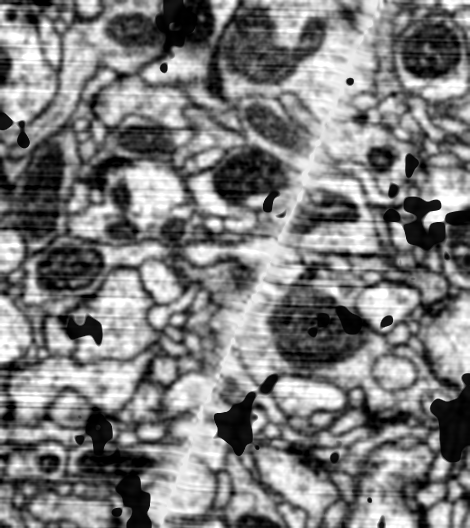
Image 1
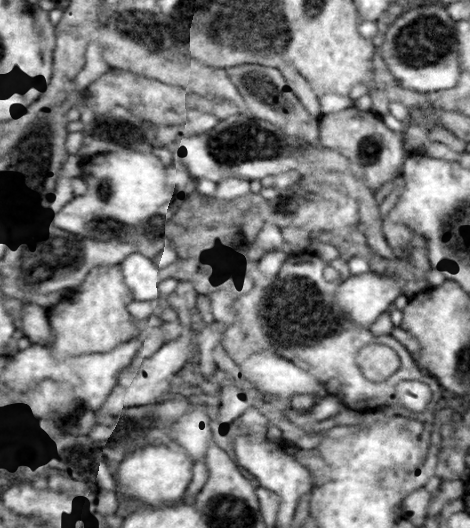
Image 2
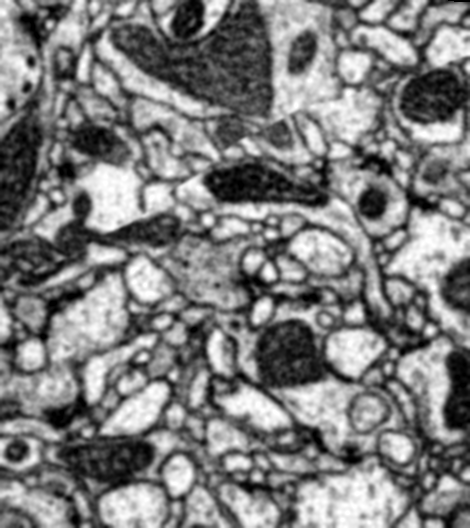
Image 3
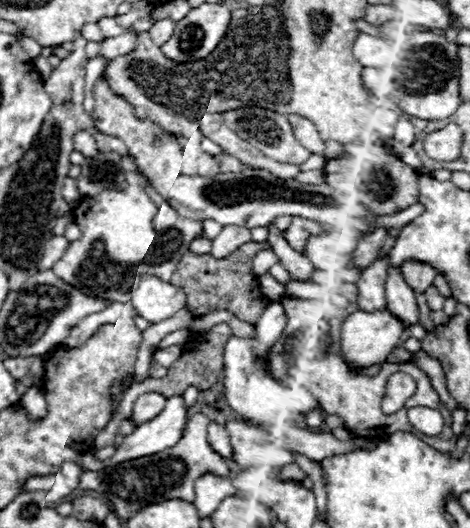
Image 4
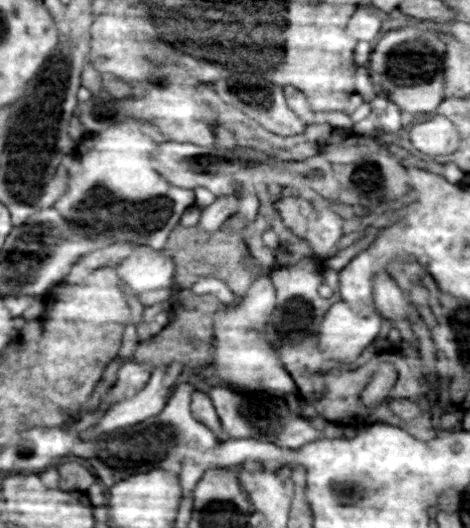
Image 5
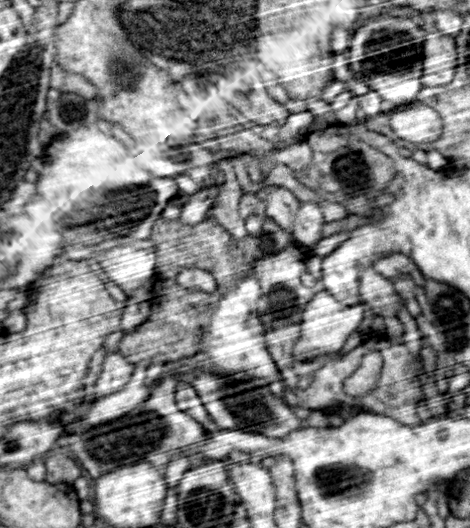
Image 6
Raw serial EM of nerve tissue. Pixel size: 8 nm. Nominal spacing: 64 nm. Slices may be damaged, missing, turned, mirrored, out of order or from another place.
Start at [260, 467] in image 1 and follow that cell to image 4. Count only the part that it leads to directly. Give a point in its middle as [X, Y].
[297, 507]

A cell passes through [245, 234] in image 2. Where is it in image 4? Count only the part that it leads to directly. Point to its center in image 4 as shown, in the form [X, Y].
[262, 262]

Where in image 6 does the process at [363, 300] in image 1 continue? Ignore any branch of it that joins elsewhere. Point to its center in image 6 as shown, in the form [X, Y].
[325, 326]

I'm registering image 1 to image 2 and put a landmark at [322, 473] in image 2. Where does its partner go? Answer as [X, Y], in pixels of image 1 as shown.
[345, 486]

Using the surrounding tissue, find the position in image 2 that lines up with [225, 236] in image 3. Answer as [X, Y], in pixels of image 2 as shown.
[225, 199]

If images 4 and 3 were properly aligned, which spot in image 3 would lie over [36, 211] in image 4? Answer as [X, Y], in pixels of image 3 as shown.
[20, 170]

